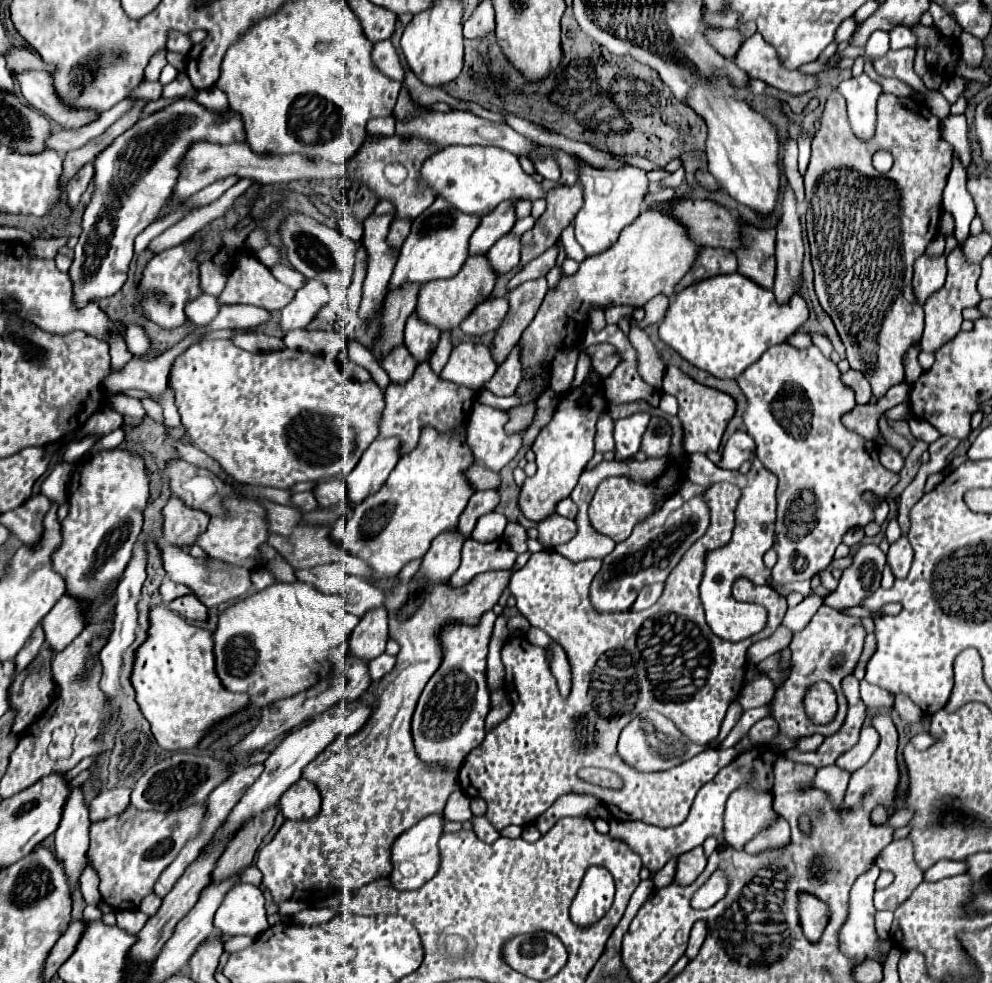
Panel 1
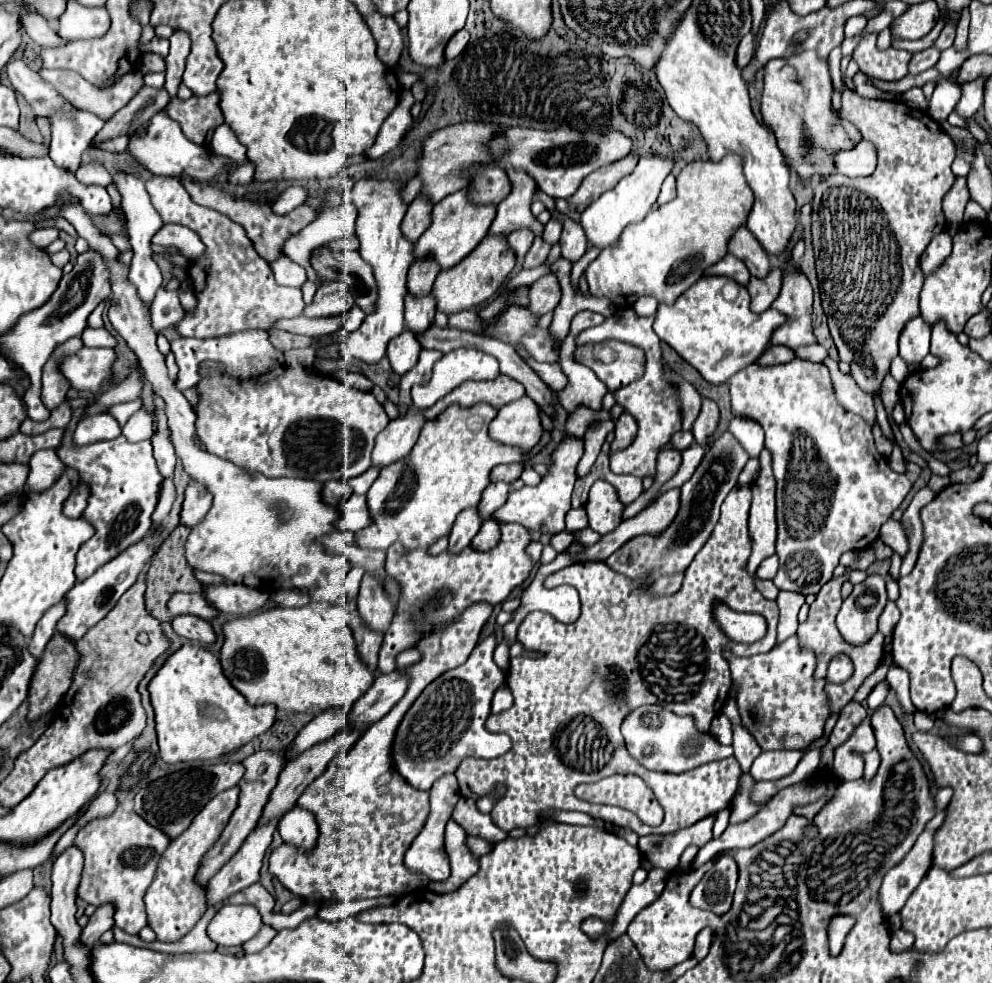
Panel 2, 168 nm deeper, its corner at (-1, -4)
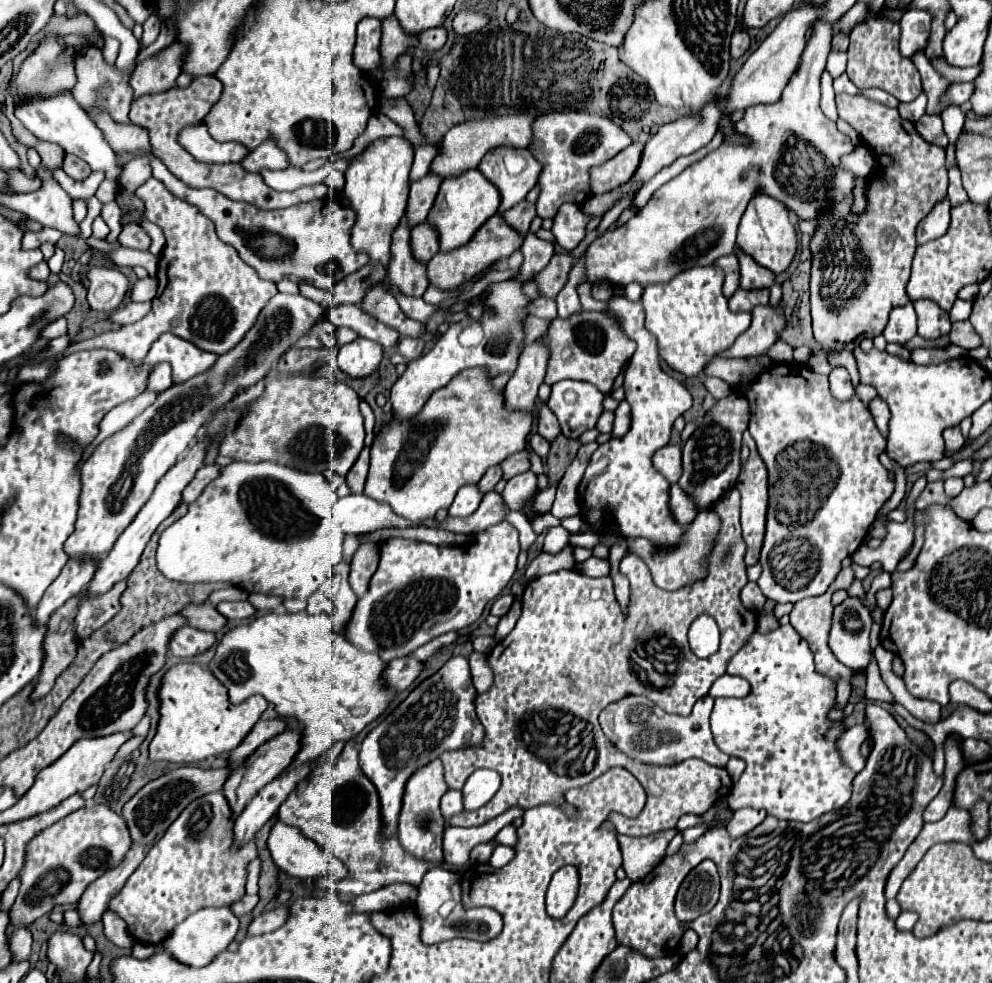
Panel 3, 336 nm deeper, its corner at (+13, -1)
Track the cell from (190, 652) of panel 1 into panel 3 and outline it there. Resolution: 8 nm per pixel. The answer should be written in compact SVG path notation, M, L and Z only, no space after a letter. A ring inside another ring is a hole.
M179 661L163 675L157 697L159 723L149 745L149 759L169 763L199 763L207 757L233 751L267 709L267 701L261 695L253 695L241 705L231 705L227 689L217 681L217 677L189 661Z

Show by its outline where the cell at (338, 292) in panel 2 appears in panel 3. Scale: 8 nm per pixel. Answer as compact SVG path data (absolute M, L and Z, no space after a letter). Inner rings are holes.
M365 265L363 269L355 271L353 275L341 279L339 283L335 283L335 287L331 289L333 295L333 303L341 305L341 303L359 303L361 297L365 295L365 289L369 287L369 283L377 283L377 281L385 281L385 269L381 267L373 267L373 265Z

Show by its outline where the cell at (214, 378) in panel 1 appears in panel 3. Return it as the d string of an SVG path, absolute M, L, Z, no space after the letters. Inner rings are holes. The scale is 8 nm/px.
M291 377L269 383L261 397L249 401L239 409L239 419L233 425L229 425L221 435L219 455L231 457L233 461L285 463L287 467L309 473L317 471L321 473L325 469L331 469L339 475L347 475L347 471L359 457L363 445L365 445L363 415L359 409L359 395L353 391L353 387L349 387L347 383L317 377Z

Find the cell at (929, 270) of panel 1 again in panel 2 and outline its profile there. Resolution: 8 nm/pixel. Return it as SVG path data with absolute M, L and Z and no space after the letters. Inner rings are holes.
M945 228L943 232L939 232L929 246L925 248L923 256L921 256L921 268L925 274L931 274L931 270L937 270L937 266L951 254L951 234Z

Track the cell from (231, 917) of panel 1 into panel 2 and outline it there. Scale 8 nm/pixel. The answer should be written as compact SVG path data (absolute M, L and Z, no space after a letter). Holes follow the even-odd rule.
M223 906L207 926L207 936L217 946L243 946L263 926L253 906Z

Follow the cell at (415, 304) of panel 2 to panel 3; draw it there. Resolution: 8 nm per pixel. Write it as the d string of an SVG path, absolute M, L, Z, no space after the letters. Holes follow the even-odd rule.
M401 219L399 227L393 233L393 259L387 267L387 283L397 287L401 295L409 297L423 297L429 287L425 265L417 263L411 257L409 249L409 227L407 221Z

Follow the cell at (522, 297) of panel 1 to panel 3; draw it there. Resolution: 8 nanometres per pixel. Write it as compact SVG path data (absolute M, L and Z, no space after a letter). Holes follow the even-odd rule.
M561 251L557 253L551 263L539 273L535 275L535 283L537 283L537 289L543 297L557 297L557 293L563 289L563 285L567 283L567 277L569 277L569 269L571 269L571 257Z

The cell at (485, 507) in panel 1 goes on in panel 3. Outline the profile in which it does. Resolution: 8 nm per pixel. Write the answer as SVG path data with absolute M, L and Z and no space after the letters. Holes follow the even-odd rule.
M495 465L495 467L491 467L491 469L481 477L481 481L477 483L477 487L479 487L481 493L487 493L487 491L491 491L491 489L497 485L499 479L501 479L501 469Z

